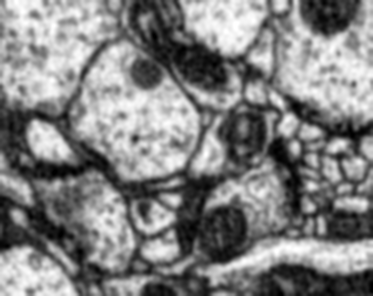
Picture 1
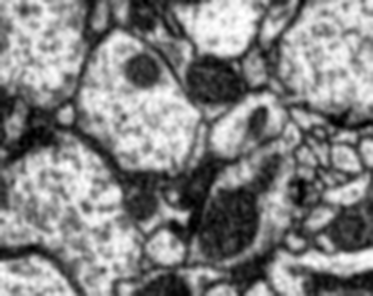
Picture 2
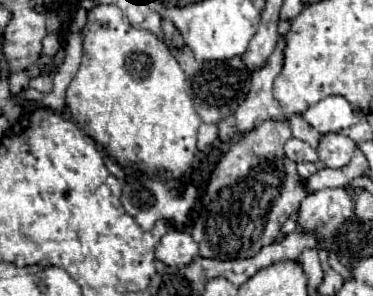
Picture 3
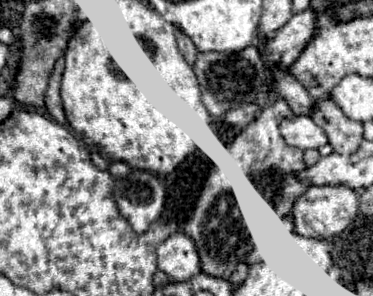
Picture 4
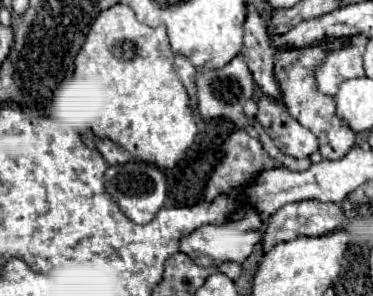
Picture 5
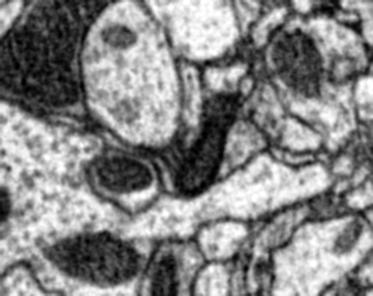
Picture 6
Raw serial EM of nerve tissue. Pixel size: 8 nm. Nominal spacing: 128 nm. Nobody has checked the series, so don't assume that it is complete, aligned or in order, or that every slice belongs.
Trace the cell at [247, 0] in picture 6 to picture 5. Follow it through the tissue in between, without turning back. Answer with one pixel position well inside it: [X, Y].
[261, 60]

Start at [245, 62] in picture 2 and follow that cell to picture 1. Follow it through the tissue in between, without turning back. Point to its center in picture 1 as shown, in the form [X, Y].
[255, 90]

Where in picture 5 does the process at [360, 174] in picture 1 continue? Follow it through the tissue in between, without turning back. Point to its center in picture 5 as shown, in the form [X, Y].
[294, 69]

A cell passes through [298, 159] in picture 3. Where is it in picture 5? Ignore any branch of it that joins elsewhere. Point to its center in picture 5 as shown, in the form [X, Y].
[292, 140]

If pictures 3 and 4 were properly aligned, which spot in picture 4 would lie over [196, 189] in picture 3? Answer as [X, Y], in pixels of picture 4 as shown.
[193, 192]

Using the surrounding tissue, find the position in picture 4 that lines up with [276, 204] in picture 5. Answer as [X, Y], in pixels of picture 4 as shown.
[284, 195]

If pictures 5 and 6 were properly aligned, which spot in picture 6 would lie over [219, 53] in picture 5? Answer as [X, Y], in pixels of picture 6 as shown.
[220, 47]

